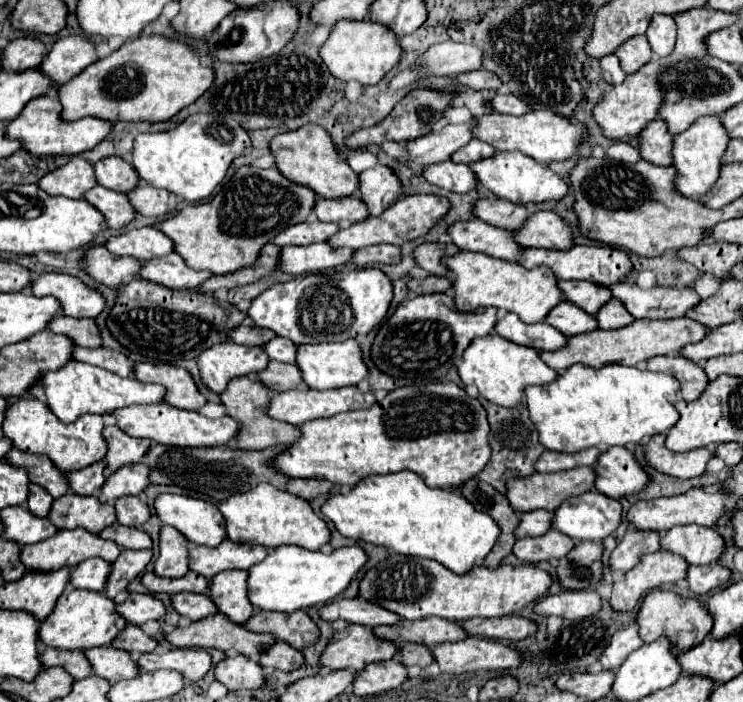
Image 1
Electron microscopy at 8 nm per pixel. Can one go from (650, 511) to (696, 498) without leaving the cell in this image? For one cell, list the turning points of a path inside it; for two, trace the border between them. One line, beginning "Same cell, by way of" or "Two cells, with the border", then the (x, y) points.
Same cell, by way of (673, 505)

